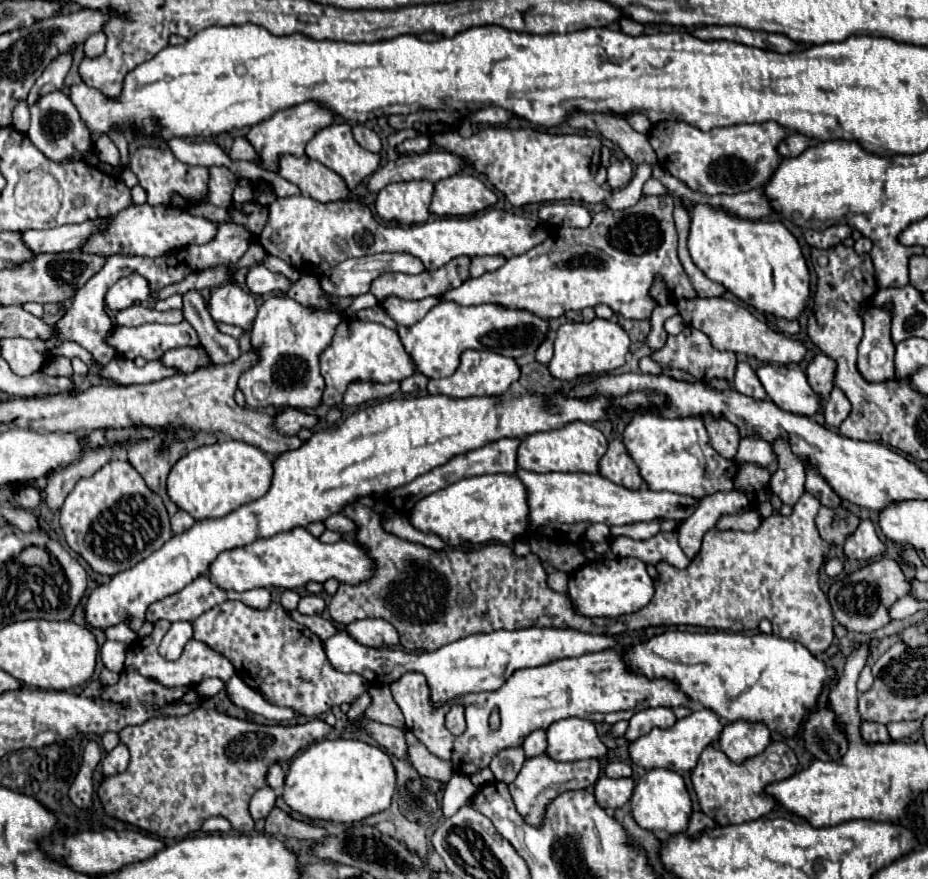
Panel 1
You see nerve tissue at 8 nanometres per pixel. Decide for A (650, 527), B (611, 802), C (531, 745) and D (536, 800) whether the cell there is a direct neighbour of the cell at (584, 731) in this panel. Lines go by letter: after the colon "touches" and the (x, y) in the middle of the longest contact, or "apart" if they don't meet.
A: apart
B: apart
C: touches (546, 740)
D: touches (570, 761)

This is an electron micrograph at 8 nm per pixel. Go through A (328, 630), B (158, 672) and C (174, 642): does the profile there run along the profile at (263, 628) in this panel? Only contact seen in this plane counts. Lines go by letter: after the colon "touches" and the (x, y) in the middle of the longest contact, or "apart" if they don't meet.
A: touches (305, 626)
B: touches (217, 652)
C: touches (192, 630)

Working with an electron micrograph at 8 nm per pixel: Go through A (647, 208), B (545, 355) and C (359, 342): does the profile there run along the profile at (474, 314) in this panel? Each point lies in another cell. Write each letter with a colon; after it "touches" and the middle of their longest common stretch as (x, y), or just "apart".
A: touches (459, 305)
B: touches (540, 344)
C: touches (396, 333)

